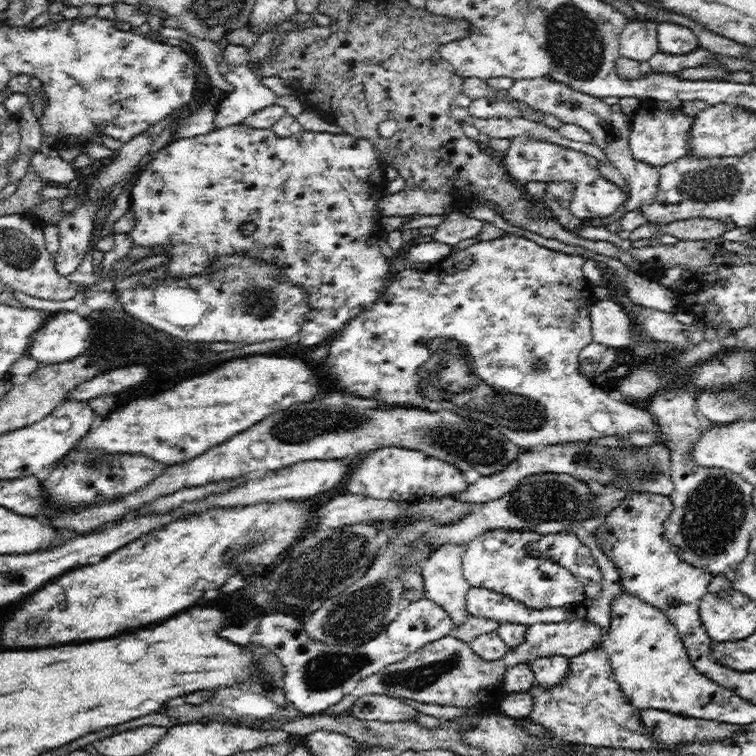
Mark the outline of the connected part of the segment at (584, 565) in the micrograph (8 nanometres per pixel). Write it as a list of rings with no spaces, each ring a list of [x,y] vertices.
[[[574,532],[556,534],[545,534],[532,544],[534,553],[549,554],[558,564],[566,567],[576,578],[585,584],[585,595],[587,598],[594,598],[600,590],[600,571],[594,563],[594,557],[590,554],[588,547],[583,545]]]

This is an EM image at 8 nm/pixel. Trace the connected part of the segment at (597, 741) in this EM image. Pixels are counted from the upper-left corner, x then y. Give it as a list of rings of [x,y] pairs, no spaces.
[[[603,647],[568,657],[566,674],[554,686],[542,686],[536,681],[523,691],[530,697],[529,717],[552,731],[562,743],[592,744],[606,748],[652,749],[652,739],[646,737],[639,724],[640,709],[626,700],[614,681],[611,662]]]

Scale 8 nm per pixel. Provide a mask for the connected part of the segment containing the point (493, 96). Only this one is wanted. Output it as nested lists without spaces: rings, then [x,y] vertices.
[[[493,89],[488,94],[480,96],[480,98],[472,99],[467,107],[470,115],[483,119],[502,119],[517,120],[517,118],[528,116],[530,109],[523,101],[512,98],[508,92]]]

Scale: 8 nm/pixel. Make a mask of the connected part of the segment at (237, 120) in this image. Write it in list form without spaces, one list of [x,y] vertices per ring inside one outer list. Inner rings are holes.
[[[247,64],[227,71],[222,69],[221,73],[233,85],[233,91],[215,107],[215,123],[218,129],[241,124],[251,114],[276,104],[278,95]]]

